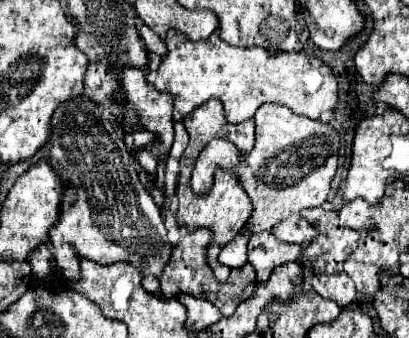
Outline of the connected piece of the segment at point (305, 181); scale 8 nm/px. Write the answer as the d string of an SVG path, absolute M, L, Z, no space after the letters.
M263 104L253 120L257 124L257 138L251 152L239 154L235 144L215 138L201 150L191 176L191 188L201 196L209 194L217 168L243 176L243 190L253 202L253 212L235 240L231 240L219 254L219 262L229 268L247 264L247 242L251 234L257 232L267 230L283 242L309 244L317 236L317 230L307 220L303 220L299 212L303 208L321 206L327 200L337 168L339 136L329 124L295 116L287 106L279 104Z

